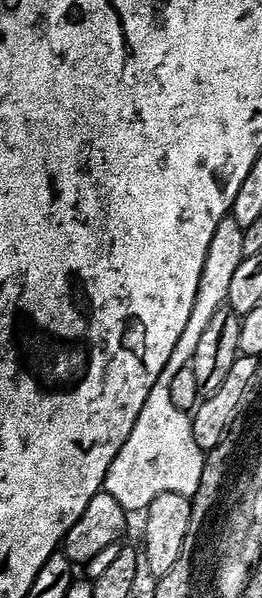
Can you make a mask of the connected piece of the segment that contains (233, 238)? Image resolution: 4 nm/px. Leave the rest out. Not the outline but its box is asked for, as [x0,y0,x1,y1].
[103,214,244,513]

